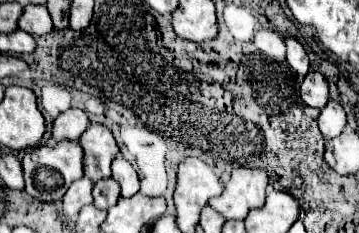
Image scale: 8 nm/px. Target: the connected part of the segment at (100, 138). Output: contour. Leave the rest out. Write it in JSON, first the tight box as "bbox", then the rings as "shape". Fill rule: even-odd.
{"bbox":[80,124,118,182],"shape":[[[90,124],[80,138],[80,146],[84,148],[84,174],[92,182],[110,178],[110,162],[118,154],[112,132],[102,124]]]}

